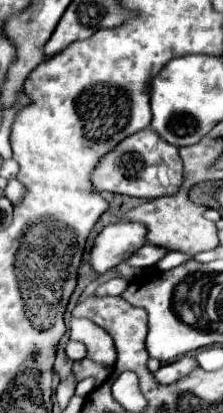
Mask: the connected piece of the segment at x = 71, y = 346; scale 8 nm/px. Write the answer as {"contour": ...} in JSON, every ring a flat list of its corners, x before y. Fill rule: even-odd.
{"contour":[[69,341,69,343,67,343,67,347,65,347,65,353,67,353,67,357,69,357,69,359,79,361,79,359,83,359,83,357,85,357,87,349,85,349,85,345,83,345,83,343,79,343,79,341]]}

